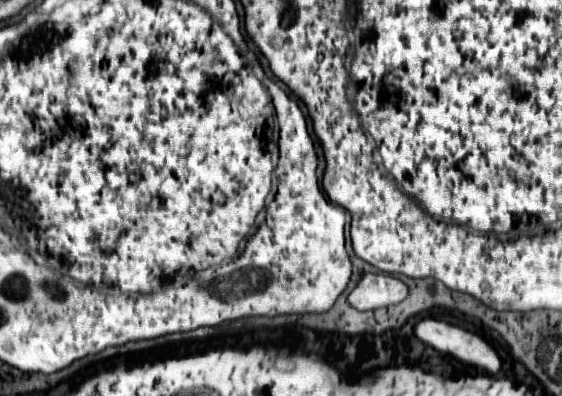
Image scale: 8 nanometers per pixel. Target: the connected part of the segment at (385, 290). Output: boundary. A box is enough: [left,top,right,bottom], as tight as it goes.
[347,274,407,310]

